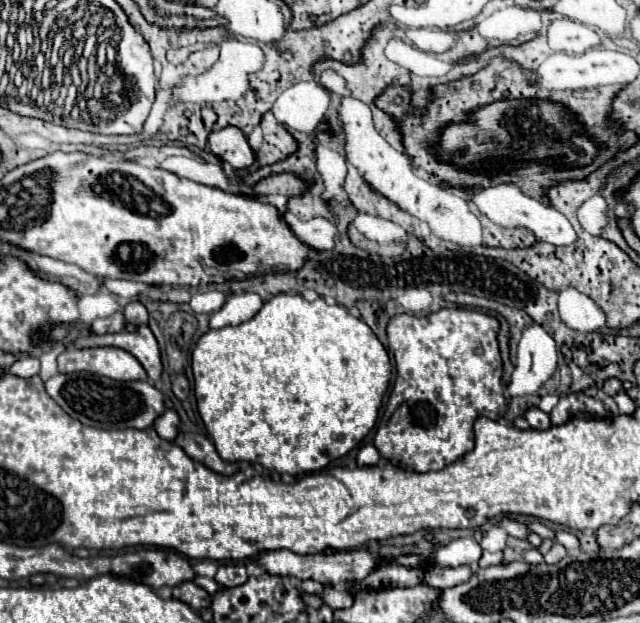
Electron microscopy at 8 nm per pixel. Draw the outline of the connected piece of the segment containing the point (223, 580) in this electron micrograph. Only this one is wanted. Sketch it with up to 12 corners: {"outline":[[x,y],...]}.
{"outline":[[220,564],[214,580],[226,588],[248,580],[246,566]]}

